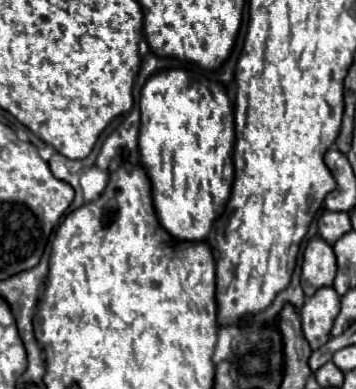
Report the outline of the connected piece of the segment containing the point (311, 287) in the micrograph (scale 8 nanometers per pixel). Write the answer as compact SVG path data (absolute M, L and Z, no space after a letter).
M319 235L313 237L303 253L303 269L301 269L301 287L307 297L311 297L319 287L333 285L337 273L333 247L323 241Z

